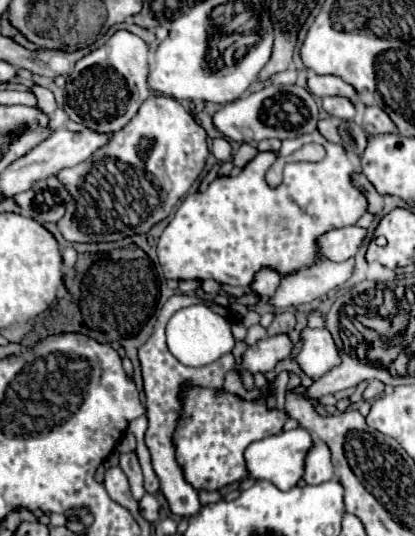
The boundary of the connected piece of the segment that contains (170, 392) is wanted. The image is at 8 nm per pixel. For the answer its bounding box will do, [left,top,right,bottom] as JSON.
[139,295,235,517]

